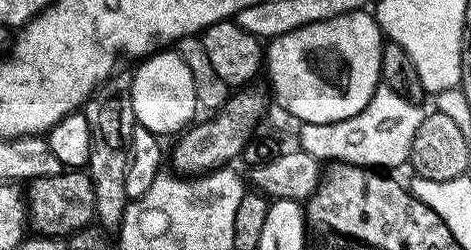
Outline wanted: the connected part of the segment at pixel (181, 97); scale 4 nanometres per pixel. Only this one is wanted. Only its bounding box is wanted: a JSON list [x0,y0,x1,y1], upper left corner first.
[131,50,201,138]

